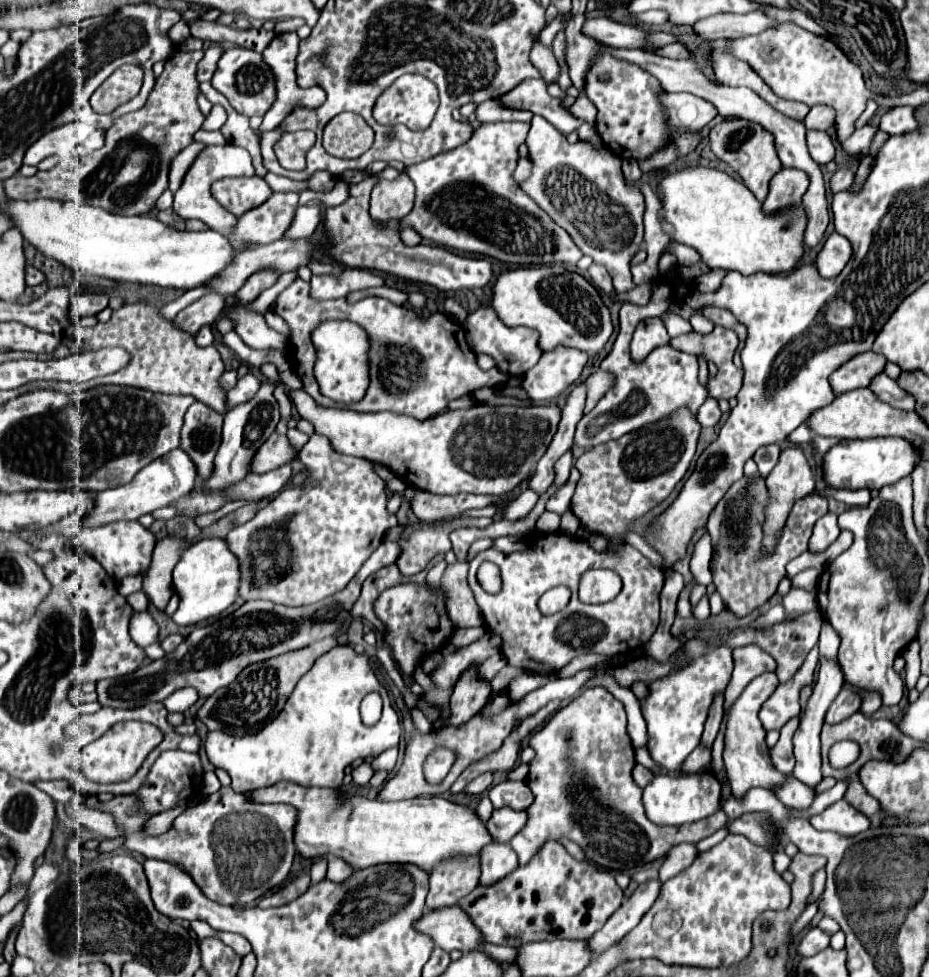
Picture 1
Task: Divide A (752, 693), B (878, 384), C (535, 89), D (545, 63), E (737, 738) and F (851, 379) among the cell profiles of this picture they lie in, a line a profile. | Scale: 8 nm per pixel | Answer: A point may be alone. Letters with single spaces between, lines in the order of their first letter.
A E
B
C
D
F

